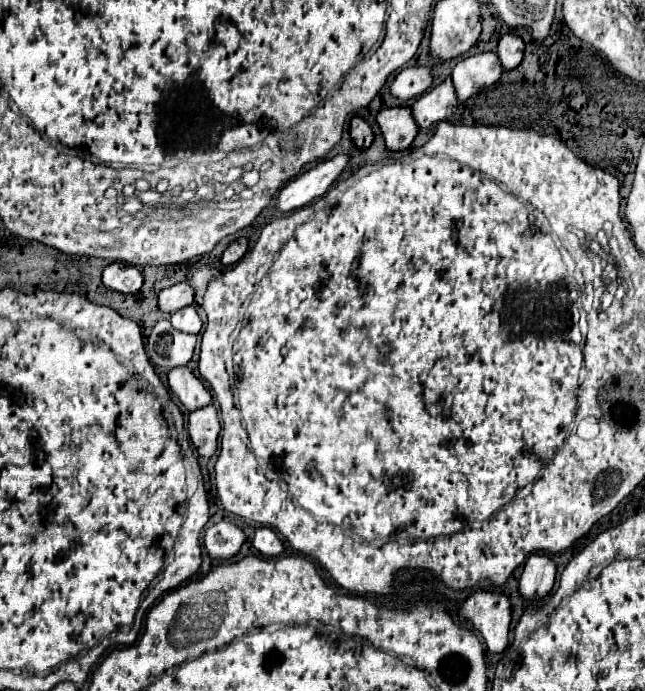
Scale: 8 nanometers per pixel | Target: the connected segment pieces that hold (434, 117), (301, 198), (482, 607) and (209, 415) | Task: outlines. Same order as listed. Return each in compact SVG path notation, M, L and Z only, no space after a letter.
M444 80L440 86L434 90L422 94L418 100L412 102L412 118L418 124L420 130L430 128L436 122L442 122L450 118L458 108L456 102L456 92L452 90L452 80Z
M340 154L336 158L328 158L320 162L318 166L290 180L278 194L276 210L292 212L292 210L308 206L316 198L322 198L328 192L328 188L336 182L340 172L346 168L346 162L348 162L348 156Z
M480 590L460 608L460 622L470 622L486 642L490 654L502 654L510 646L510 600L498 590Z
M212 404L190 412L188 434L190 434L190 440L202 458L210 458L216 452L218 434L220 434L220 420L218 420L216 408Z

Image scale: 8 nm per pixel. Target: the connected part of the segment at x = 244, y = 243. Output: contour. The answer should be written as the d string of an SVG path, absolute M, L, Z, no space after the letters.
M238 238L238 240L234 240L234 242L228 244L228 248L224 250L220 262L222 262L224 266L236 264L236 262L246 254L246 250L248 250L248 238Z

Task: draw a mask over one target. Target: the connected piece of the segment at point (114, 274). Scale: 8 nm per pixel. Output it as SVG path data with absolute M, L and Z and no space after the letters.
M114 262L114 264L110 264L110 266L104 268L102 282L108 288L116 290L116 292L136 294L142 288L142 284L144 284L144 276L134 266L128 266L124 262Z

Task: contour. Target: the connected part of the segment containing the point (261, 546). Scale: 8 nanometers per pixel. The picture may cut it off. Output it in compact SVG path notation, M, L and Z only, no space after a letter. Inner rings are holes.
M262 526L256 530L252 546L262 556L268 556L268 558L276 558L276 556L280 556L284 552L284 544L280 542L280 538L270 528L262 528Z

